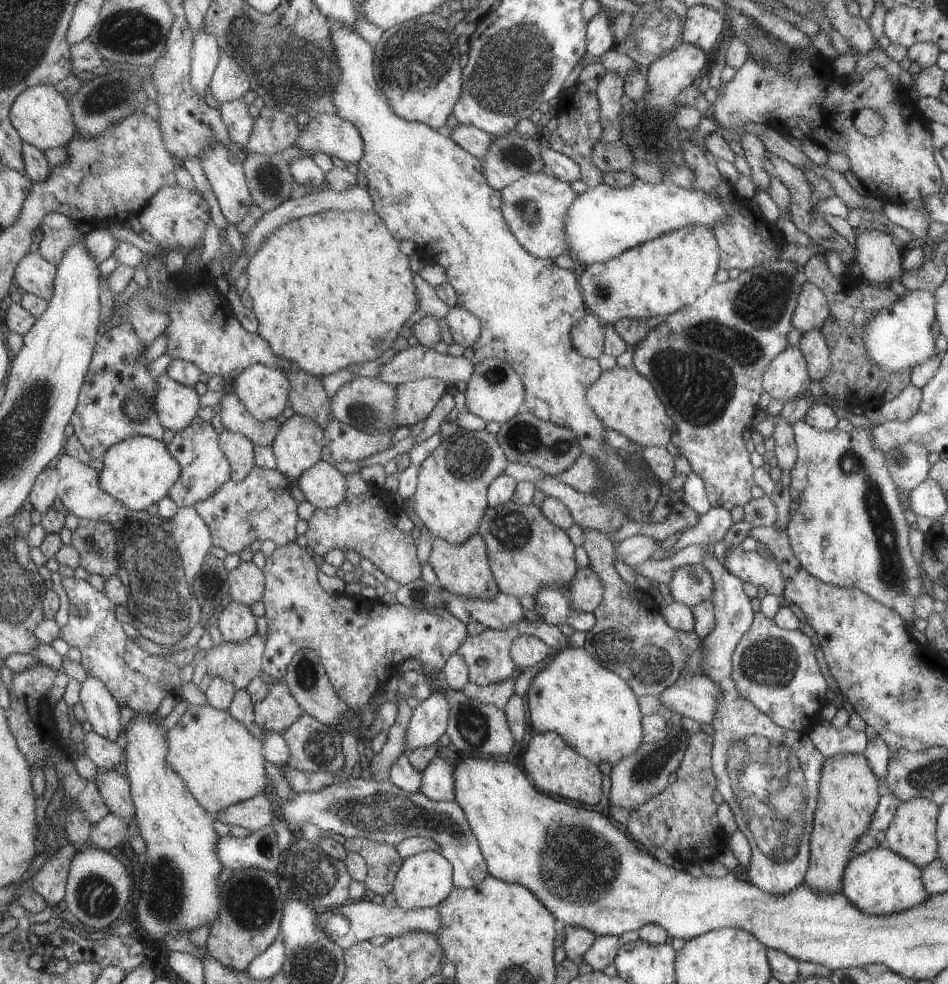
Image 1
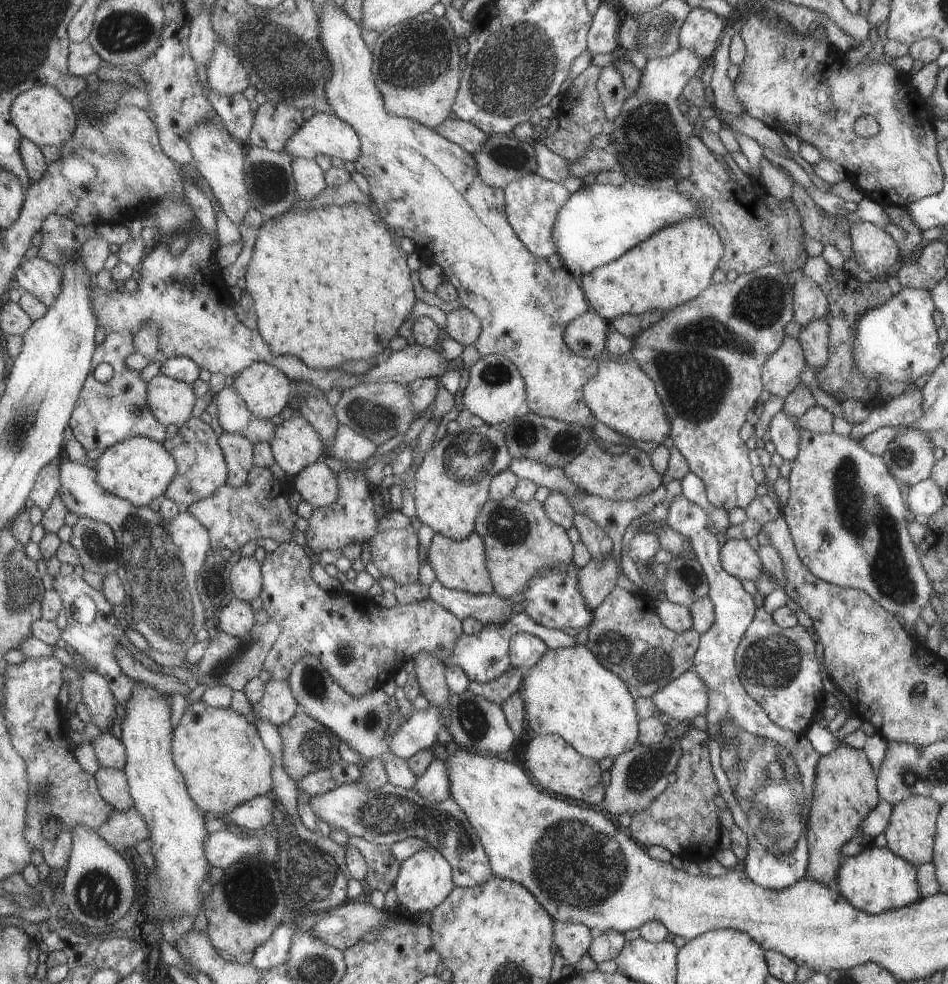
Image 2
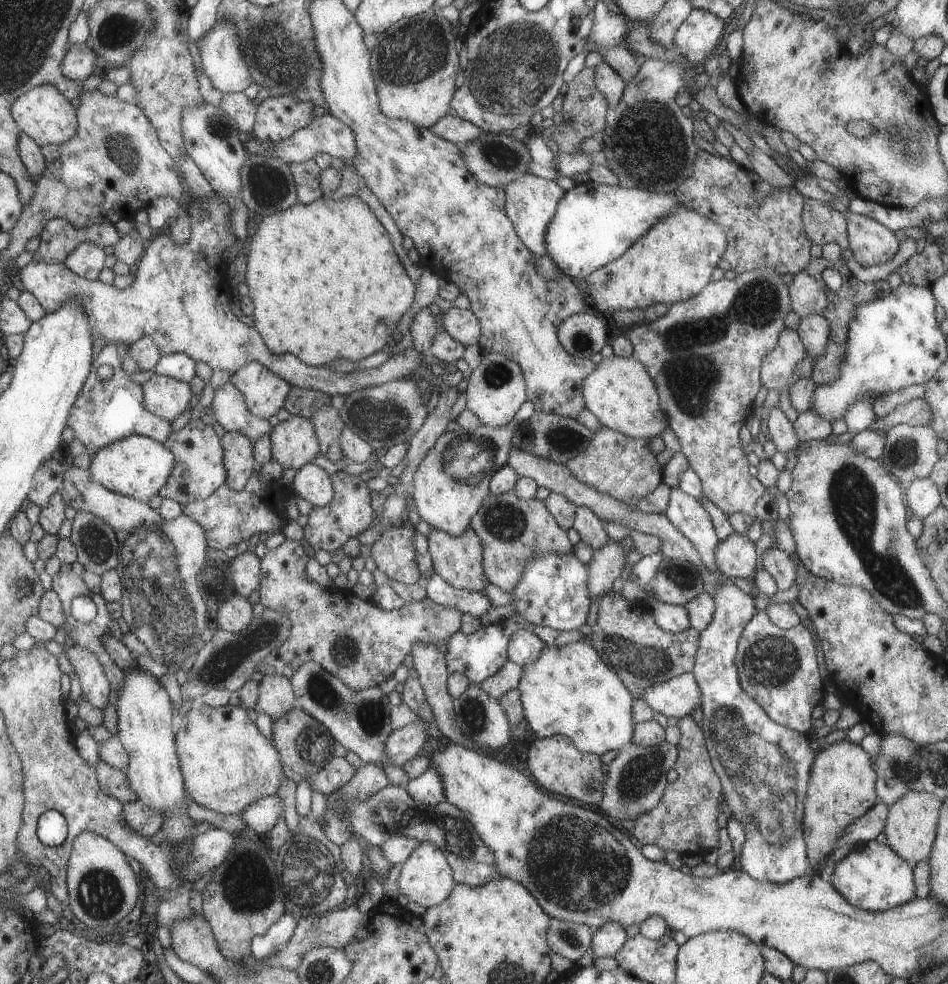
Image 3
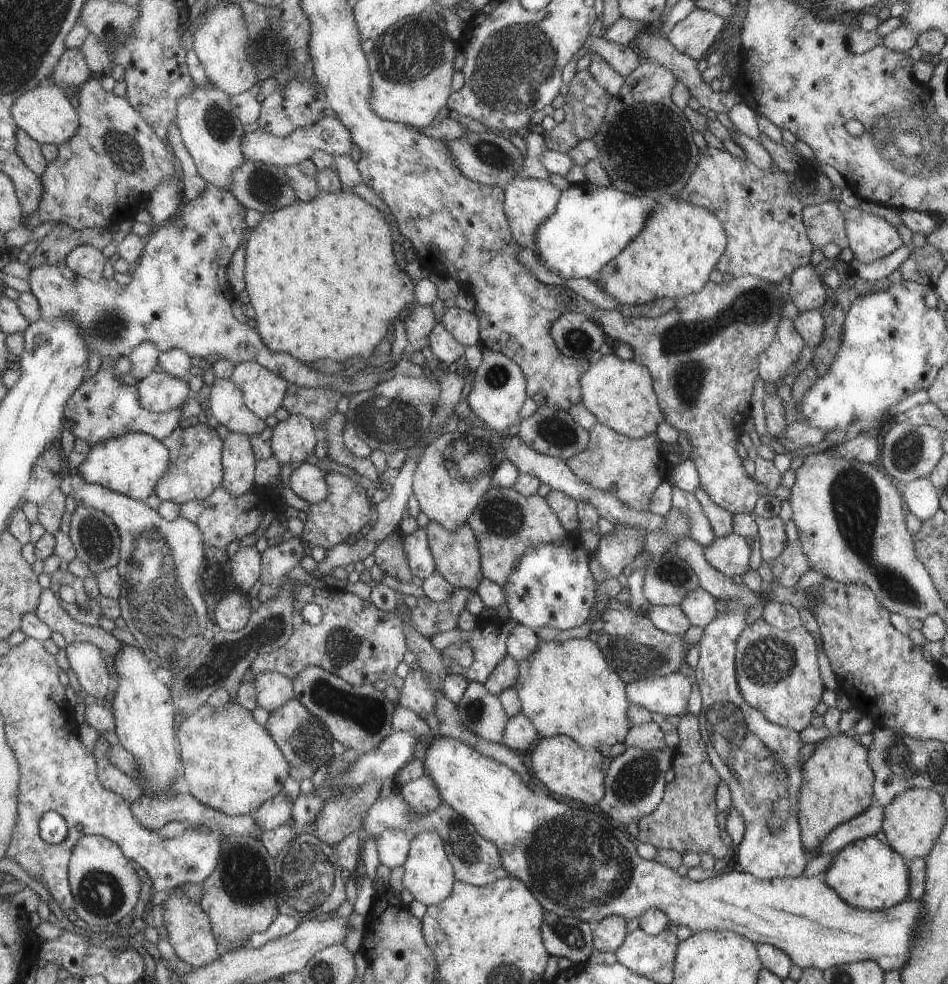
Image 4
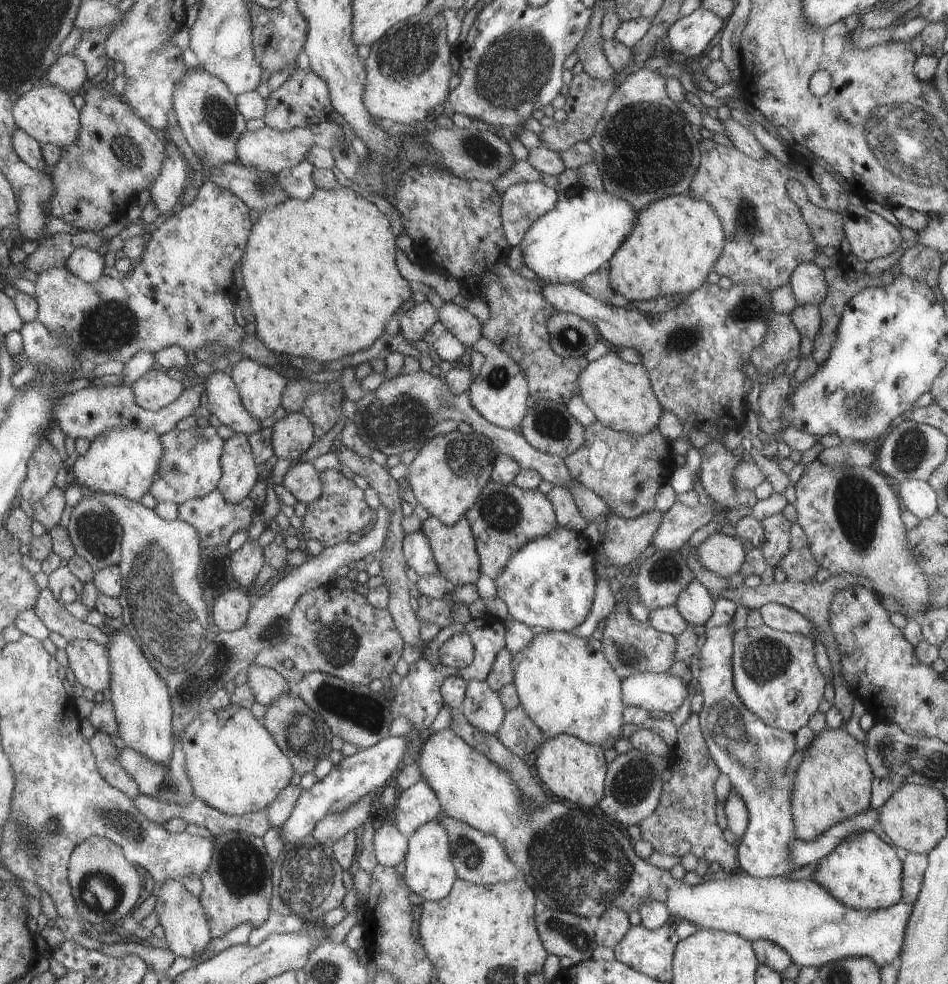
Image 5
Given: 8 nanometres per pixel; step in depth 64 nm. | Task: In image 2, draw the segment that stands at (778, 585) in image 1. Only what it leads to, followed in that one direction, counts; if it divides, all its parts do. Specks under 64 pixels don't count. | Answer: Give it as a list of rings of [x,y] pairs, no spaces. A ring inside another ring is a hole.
[[[730,539],[722,544],[719,548],[721,568],[729,573],[729,576],[734,576],[741,580],[754,581],[763,574],[763,565],[760,557],[747,540]]]

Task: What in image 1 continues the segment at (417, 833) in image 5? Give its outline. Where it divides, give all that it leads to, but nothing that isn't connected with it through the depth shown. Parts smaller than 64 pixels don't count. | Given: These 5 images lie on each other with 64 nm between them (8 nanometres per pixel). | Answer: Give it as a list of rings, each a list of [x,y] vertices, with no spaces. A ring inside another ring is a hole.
[[[431,851],[404,858],[392,886],[395,904],[402,909],[437,906],[452,889],[452,864],[441,853]]]

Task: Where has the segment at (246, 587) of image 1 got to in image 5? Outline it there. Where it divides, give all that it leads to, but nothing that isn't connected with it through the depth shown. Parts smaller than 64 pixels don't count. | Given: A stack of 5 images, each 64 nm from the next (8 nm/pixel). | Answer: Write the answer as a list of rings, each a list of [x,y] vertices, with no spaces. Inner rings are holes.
[[[247,538],[240,548],[231,552],[229,561],[233,579],[239,588],[245,589],[245,586],[249,586],[255,580],[264,558],[261,558],[261,548],[258,542]]]

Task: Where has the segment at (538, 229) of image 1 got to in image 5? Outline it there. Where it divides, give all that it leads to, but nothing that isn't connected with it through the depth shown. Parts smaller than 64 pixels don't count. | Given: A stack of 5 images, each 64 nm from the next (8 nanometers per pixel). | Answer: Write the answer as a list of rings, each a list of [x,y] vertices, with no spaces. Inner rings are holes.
[[[540,181],[513,183],[505,190],[500,216],[509,247],[521,244],[529,228],[556,206],[558,196]]]

